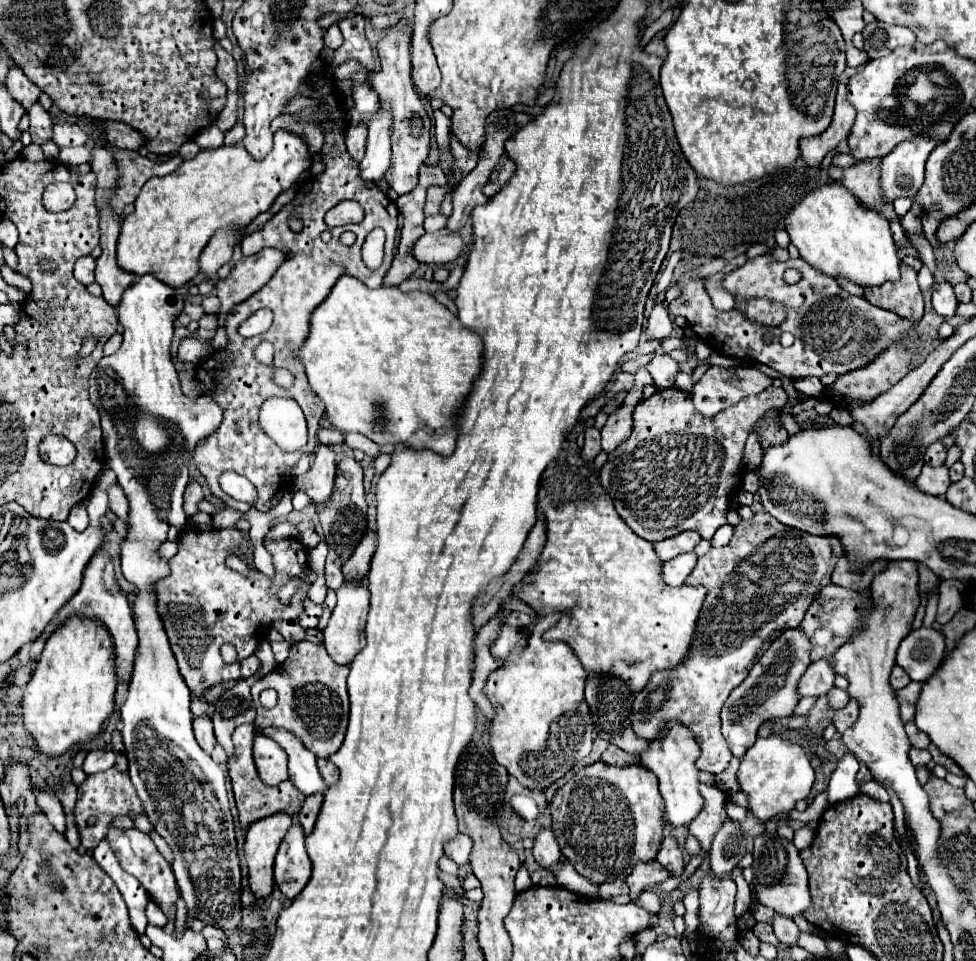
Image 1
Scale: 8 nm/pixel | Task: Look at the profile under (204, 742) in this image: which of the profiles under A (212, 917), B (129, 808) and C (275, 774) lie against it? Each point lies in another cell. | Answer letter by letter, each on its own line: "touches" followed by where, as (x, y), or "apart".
A: touches (196, 739)
B: apart
C: apart

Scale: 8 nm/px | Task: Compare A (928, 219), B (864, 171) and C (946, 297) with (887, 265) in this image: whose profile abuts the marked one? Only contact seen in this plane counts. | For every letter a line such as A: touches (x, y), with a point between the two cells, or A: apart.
A: apart
B: touches (862, 203)
C: apart

